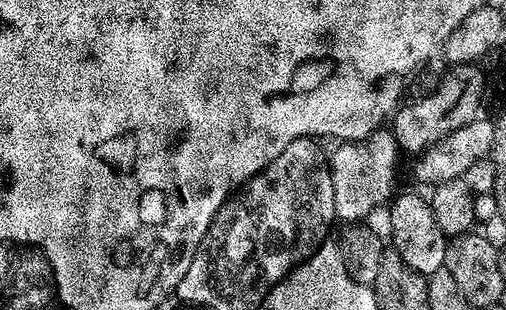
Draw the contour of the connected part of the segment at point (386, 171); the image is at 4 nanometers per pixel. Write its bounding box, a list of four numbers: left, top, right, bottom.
[329,130,399,217]

